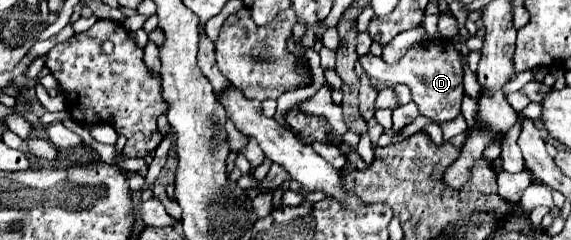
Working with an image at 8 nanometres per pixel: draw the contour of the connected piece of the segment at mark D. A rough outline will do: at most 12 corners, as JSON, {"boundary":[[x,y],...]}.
{"boundary":[[452,41],[416,43],[394,65],[370,53],[366,75],[404,83],[420,115],[460,115],[464,63]]}

